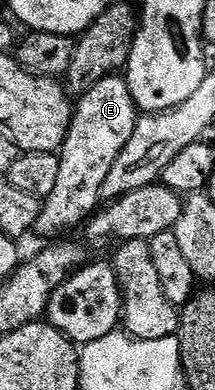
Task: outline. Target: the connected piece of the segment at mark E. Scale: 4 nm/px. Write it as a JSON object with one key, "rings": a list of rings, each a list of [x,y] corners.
{"rings":[[[116,73],[97,81],[93,89],[82,92],[73,107],[69,133],[65,137],[59,156],[57,181],[53,184],[53,193],[42,200],[41,217],[37,217],[34,234],[63,237],[66,231],[74,227],[82,228],[87,220],[100,210],[101,185],[113,169],[113,161],[121,157],[121,149],[129,145],[133,129],[139,124],[141,115],[133,101],[126,78]]]}

